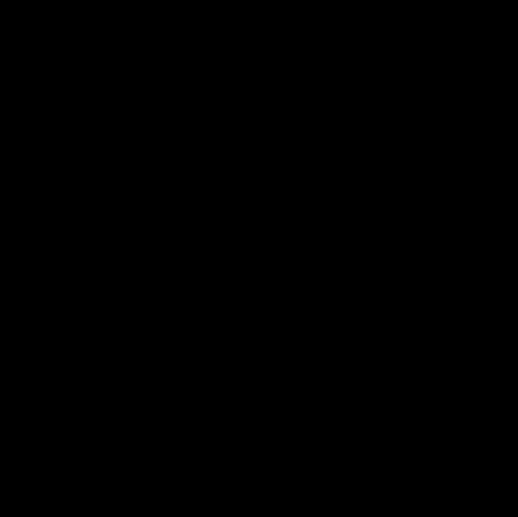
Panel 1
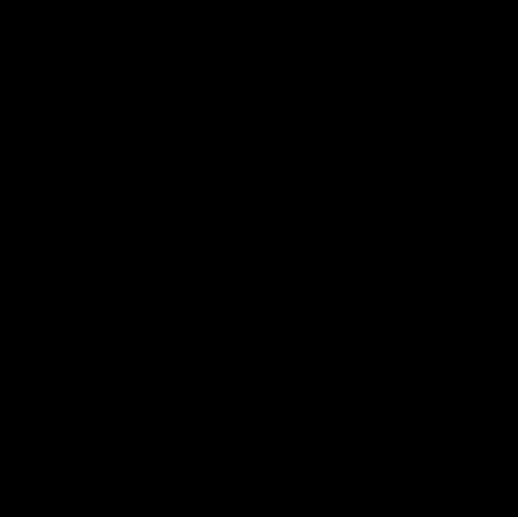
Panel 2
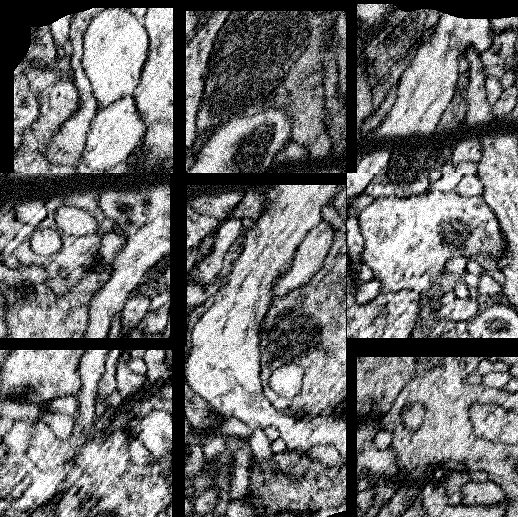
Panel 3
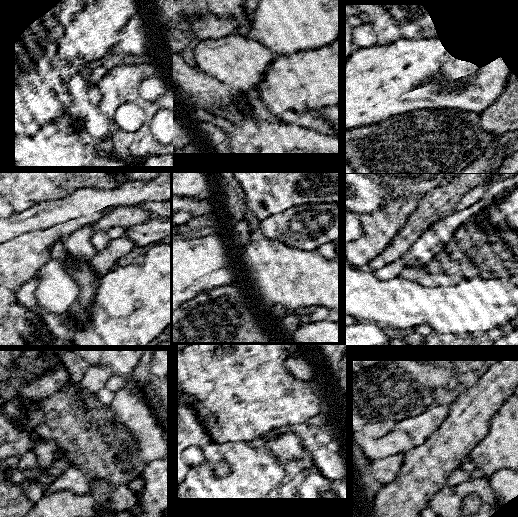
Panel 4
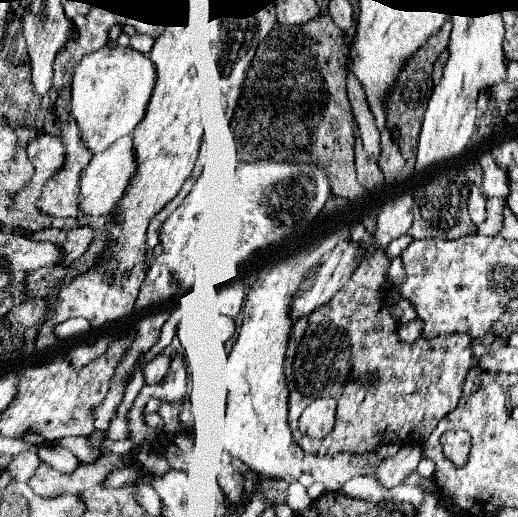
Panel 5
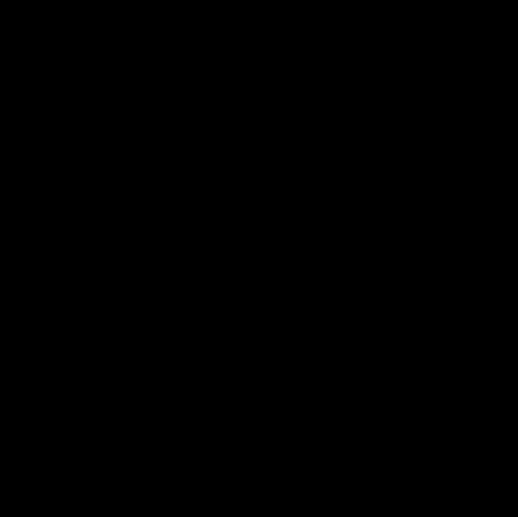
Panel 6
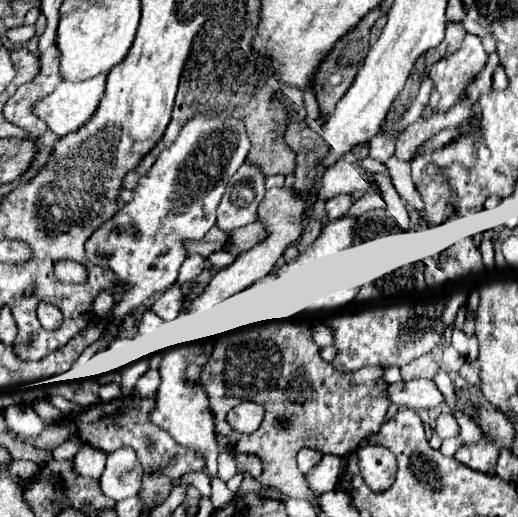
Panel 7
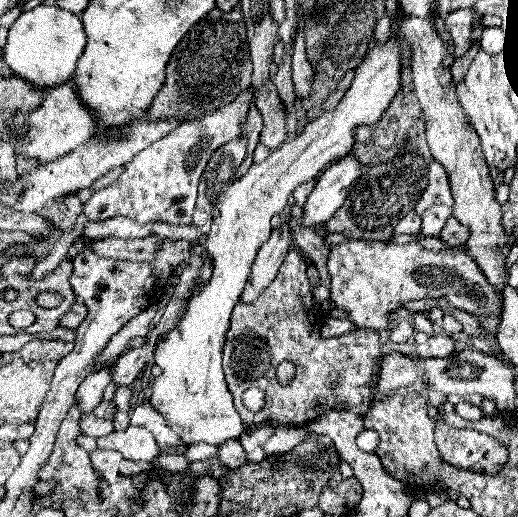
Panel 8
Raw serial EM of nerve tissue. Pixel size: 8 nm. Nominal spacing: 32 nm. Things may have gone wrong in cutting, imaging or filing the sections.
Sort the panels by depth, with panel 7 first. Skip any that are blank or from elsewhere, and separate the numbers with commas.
7, 5, 3, 4, 8

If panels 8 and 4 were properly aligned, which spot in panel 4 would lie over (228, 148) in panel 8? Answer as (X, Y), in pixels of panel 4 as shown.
(353, 214)

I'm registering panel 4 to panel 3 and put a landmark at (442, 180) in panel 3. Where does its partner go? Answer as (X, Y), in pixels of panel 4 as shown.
(372, 441)

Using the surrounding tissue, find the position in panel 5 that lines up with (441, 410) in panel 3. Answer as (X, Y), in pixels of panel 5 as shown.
(486, 443)

